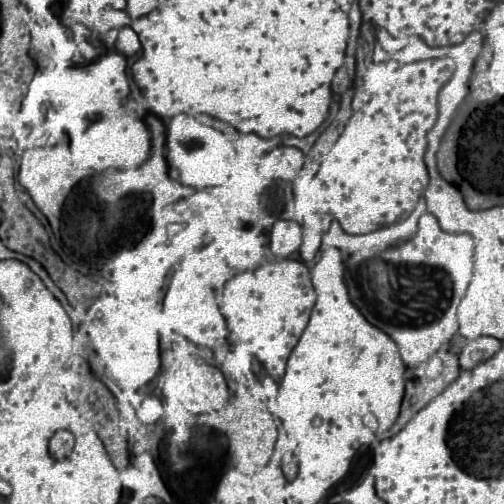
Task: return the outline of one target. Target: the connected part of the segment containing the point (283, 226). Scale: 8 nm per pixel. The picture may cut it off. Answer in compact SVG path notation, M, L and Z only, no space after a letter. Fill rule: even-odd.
M276 220L270 232L270 250L278 258L292 256L302 244L300 224L294 220Z

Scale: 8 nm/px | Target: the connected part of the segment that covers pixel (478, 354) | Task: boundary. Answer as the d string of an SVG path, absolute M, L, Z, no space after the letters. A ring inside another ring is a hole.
M480 336L476 340L470 340L460 350L460 356L458 356L460 358L460 366L464 370L470 370L476 364L492 358L500 350L500 346L502 346L502 342L492 338L492 336Z

